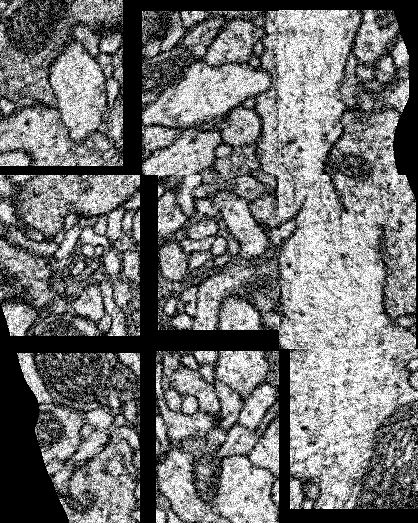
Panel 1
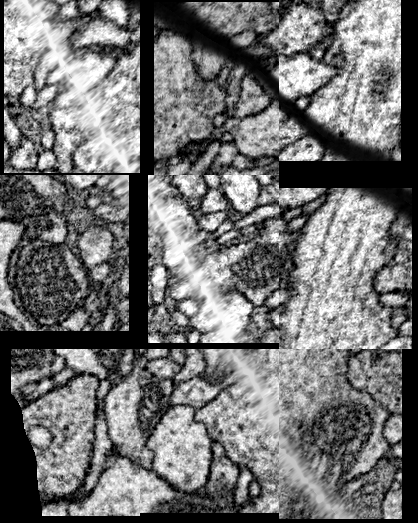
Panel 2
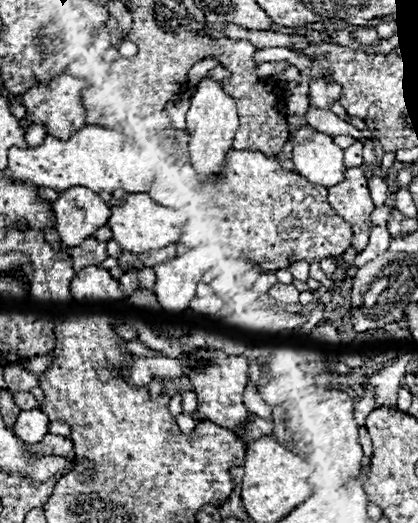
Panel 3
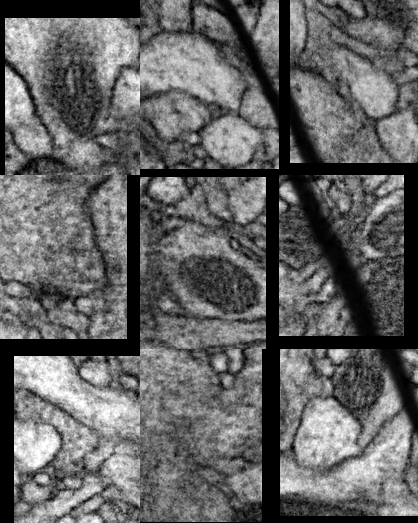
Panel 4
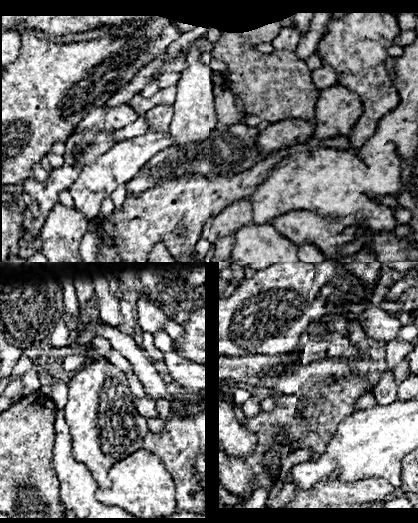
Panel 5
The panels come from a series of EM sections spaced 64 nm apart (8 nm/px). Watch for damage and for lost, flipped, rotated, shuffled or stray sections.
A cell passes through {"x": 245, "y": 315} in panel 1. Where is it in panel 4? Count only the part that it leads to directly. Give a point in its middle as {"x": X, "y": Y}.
{"x": 288, "y": 356}

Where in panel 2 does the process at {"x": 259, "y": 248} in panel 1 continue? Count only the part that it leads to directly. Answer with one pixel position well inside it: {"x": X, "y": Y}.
{"x": 239, "y": 179}

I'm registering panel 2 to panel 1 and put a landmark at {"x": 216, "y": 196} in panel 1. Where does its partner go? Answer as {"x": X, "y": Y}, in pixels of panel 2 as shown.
{"x": 232, "y": 176}

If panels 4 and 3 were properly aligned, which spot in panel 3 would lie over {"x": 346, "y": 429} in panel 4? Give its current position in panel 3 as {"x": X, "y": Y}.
{"x": 294, "y": 470}

